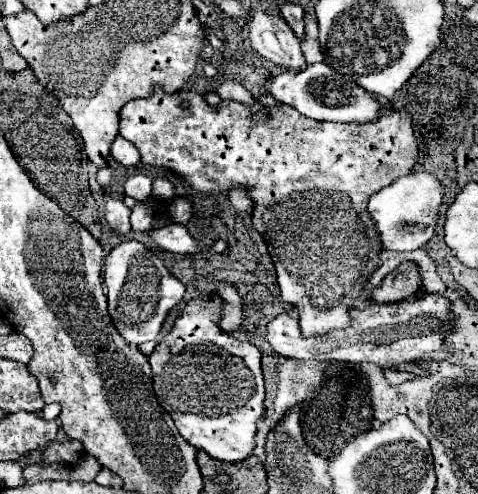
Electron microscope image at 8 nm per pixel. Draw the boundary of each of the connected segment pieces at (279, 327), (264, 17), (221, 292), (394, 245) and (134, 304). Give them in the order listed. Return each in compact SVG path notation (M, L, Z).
M418 296L394 304L368 304L364 310L350 310L350 326L318 338L304 338L300 334L298 316L280 314L266 326L266 342L276 354L296 360L372 362L382 368L400 362L442 360L448 358L448 346L444 346L444 330L450 330L448 306L450 302L444 296Z
M252 10L246 26L250 30L252 48L260 52L266 60L292 70L302 70L306 66L300 50L300 38L292 32L282 16Z
M218 284L214 288L214 292L222 298L222 312L220 312L220 328L224 332L232 332L238 330L242 326L244 320L244 312L242 312L242 298L236 292L234 286L230 284Z
M420 172L398 178L394 184L376 192L368 202L368 214L376 224L376 232L384 248L396 252L412 252L416 248L422 248L432 238L440 204L442 186L438 178L428 172Z
M124 240L124 242L120 242L118 246L112 248L112 252L106 256L106 264L104 264L104 282L106 282L106 288L108 288L106 296L108 296L110 316L116 324L116 328L120 330L120 334L132 344L142 344L146 340L154 340L158 336L158 332L162 328L162 322L166 320L168 312L182 302L184 292L186 292L184 284L180 280L176 280L166 270L162 260L158 258L158 254L138 240Z

